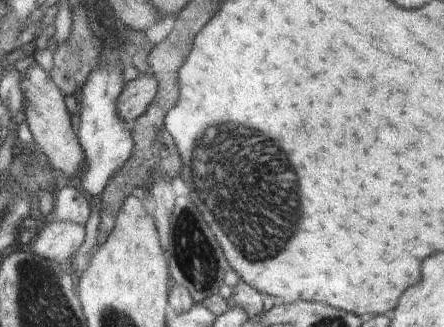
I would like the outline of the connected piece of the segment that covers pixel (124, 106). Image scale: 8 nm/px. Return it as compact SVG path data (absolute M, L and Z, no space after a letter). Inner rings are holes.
M139 76L124 83L118 96L117 112L127 123L141 117L150 108L158 94L158 81L151 77Z

